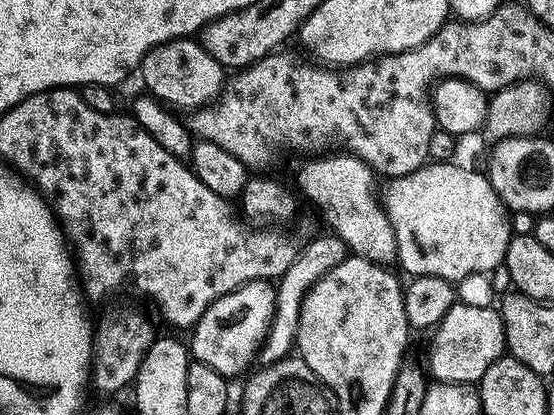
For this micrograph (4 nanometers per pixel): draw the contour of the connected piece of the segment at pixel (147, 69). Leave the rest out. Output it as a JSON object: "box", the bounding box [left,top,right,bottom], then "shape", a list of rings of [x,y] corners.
{"box":[141,36,224,108],"shape":[[[190,36],[153,46],[144,56],[141,74],[143,84],[150,89],[147,91],[160,102],[173,107],[186,106],[191,102],[191,107],[200,108],[218,96],[224,82],[222,65],[202,47],[201,41]]]}

